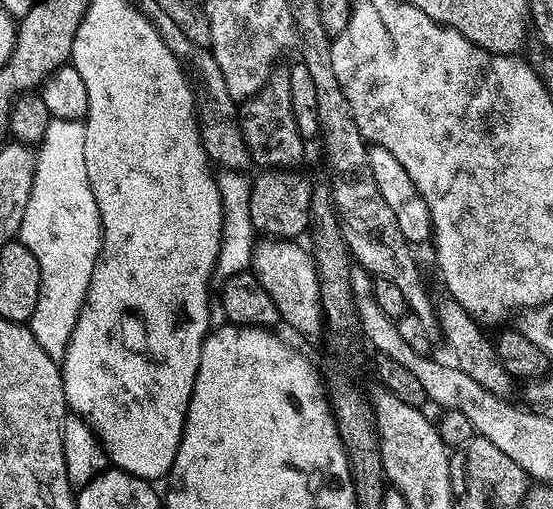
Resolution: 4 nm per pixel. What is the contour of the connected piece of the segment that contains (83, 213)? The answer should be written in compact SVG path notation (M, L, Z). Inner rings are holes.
M53 119L48 123L44 139L37 146L33 191L29 191L29 203L25 207L25 219L21 219L17 240L29 247L29 251L33 251L33 259L37 259L37 267L41 271L39 298L29 322L30 331L55 362L62 362L69 347L69 339L73 335L73 327L83 309L83 301L89 291L89 279L93 275L93 267L99 258L99 248L103 242L103 224L99 218L99 208L89 187L89 171L85 171L83 121Z

